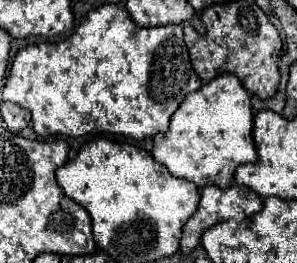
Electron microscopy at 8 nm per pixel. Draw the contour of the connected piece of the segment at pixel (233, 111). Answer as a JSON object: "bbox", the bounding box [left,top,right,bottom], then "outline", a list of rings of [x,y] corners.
{"bbox":[151,73,257,189],"outline":[[[223,73],[183,99],[183,105],[179,105],[171,117],[167,133],[153,137],[151,155],[165,165],[171,175],[193,181],[197,187],[213,183],[227,189],[229,183],[233,183],[235,167],[257,159],[251,129],[251,97],[235,75]]]}

